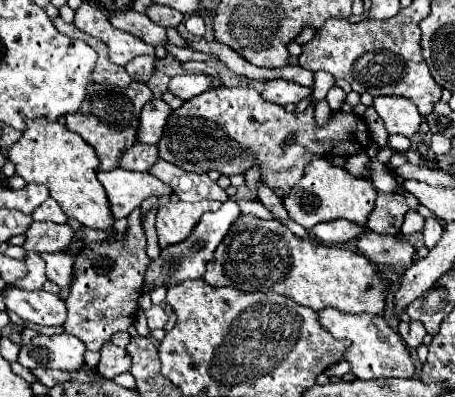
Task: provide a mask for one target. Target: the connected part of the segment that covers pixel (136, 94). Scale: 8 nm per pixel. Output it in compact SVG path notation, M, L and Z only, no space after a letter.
M132 81L130 87L112 87L102 83L90 83L88 95L80 107L78 113L66 115L66 127L74 133L78 133L88 145L96 149L96 155L100 157L98 171L106 171L108 165L116 165L116 161L122 159L122 153L132 147L138 139L138 117L142 113L142 107L152 99L152 91L148 85Z

